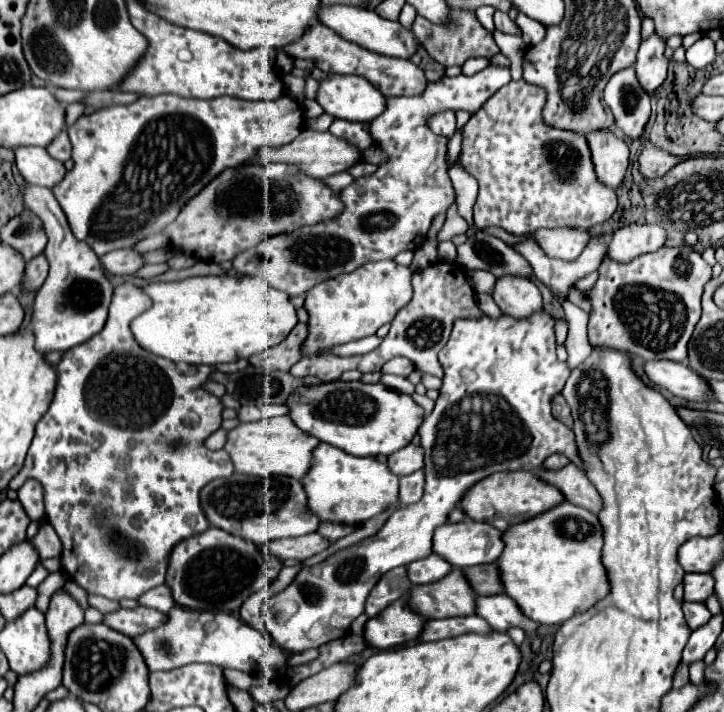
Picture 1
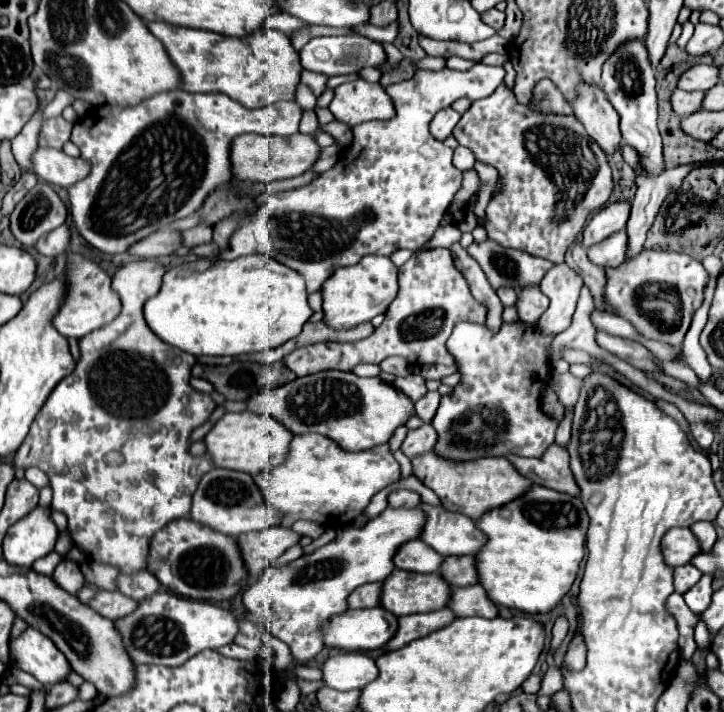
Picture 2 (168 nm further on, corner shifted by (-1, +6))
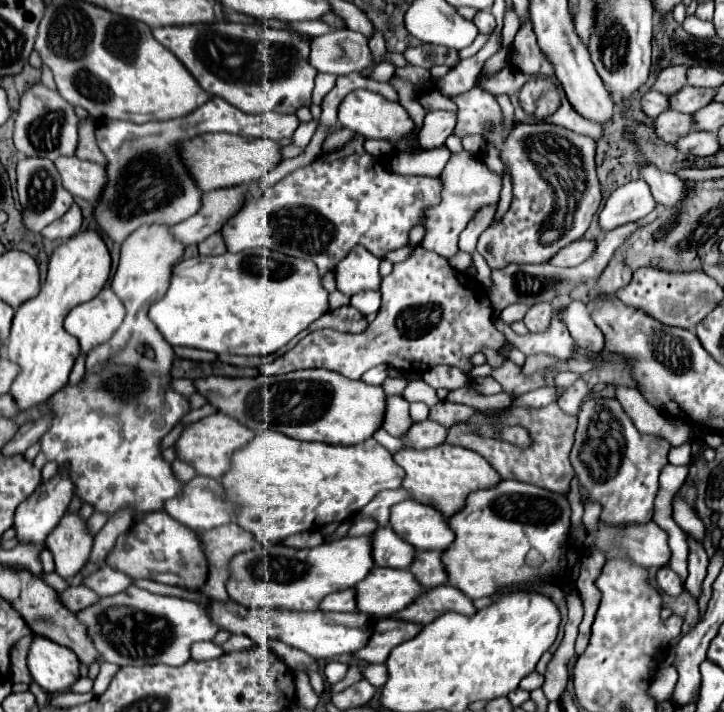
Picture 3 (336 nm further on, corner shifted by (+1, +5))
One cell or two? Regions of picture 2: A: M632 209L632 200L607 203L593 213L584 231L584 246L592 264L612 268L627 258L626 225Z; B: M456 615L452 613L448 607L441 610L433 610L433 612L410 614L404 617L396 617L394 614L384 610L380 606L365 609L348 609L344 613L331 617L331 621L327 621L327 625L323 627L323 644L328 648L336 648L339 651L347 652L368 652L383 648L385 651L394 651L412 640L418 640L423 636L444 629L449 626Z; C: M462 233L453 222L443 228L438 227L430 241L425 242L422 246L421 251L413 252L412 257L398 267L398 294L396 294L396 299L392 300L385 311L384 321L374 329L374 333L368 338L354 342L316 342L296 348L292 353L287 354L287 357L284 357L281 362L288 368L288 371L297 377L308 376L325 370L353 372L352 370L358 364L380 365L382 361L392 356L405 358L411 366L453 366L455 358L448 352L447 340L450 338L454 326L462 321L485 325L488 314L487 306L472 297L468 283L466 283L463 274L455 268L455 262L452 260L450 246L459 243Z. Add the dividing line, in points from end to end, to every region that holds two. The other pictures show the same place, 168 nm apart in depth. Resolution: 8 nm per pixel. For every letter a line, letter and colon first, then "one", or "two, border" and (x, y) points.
A: two, border (624, 230), (619, 229), (586, 248)
B: two, border (398, 617), (395, 633), (383, 647)
C: two, border (449, 249), (441, 246), (421, 251)

